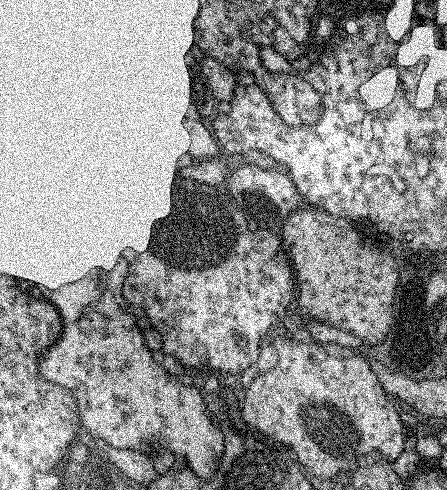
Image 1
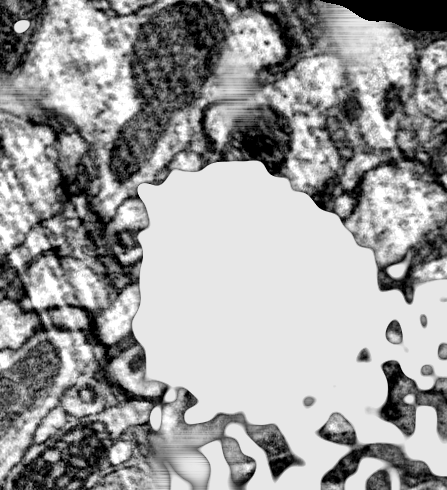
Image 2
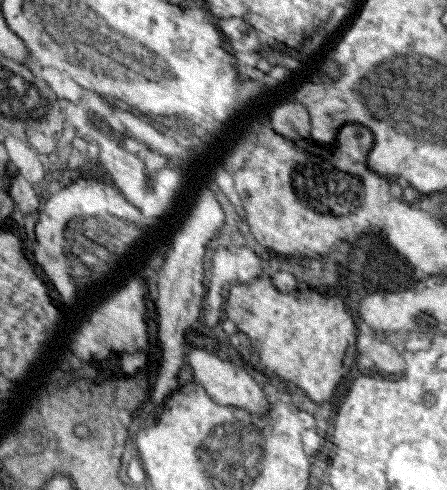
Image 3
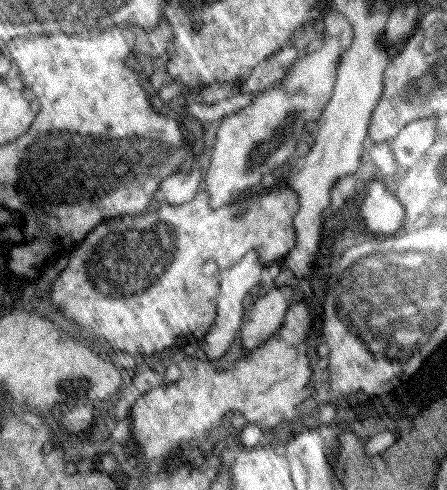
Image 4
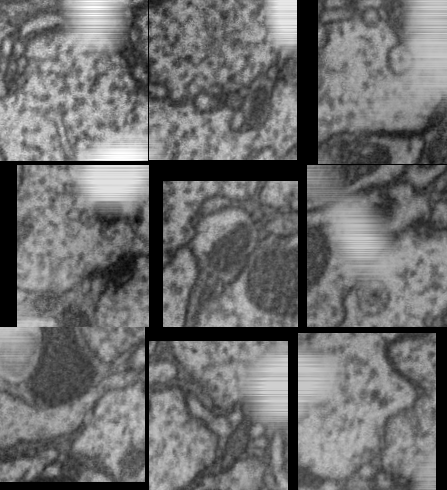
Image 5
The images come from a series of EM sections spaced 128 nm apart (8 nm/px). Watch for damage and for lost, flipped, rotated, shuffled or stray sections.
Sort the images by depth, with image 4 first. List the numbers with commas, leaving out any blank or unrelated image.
4, 2, 3, 5, 1

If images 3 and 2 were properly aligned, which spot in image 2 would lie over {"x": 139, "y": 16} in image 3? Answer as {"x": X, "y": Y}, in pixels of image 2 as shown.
{"x": 13, "y": 326}

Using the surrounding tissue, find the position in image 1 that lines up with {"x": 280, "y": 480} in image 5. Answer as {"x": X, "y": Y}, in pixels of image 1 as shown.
{"x": 182, "y": 438}

